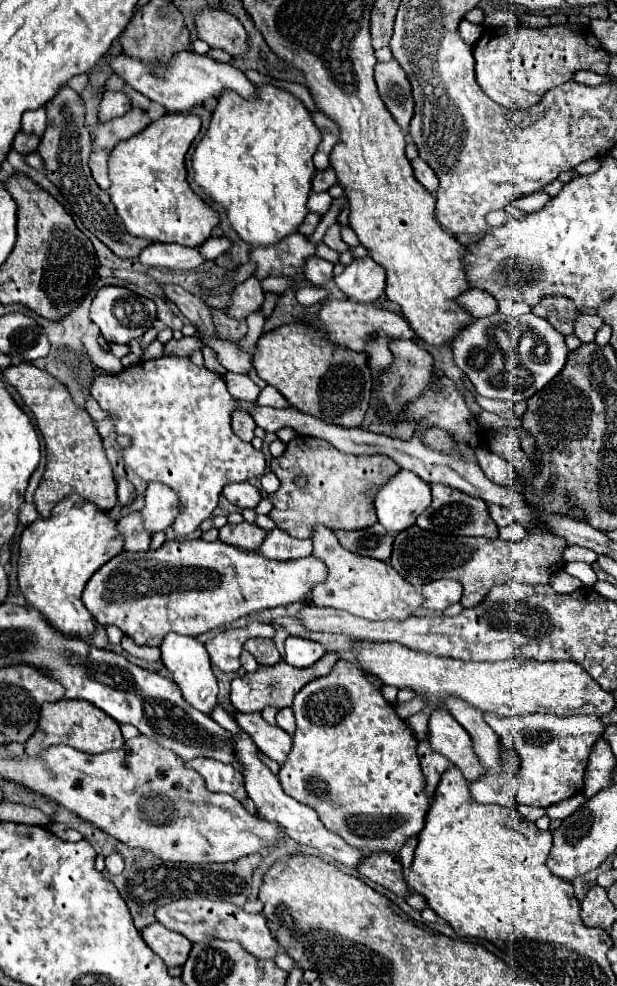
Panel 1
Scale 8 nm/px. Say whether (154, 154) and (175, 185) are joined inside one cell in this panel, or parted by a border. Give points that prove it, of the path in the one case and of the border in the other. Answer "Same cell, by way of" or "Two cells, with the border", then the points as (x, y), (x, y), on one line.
Same cell, by way of (167, 166)

